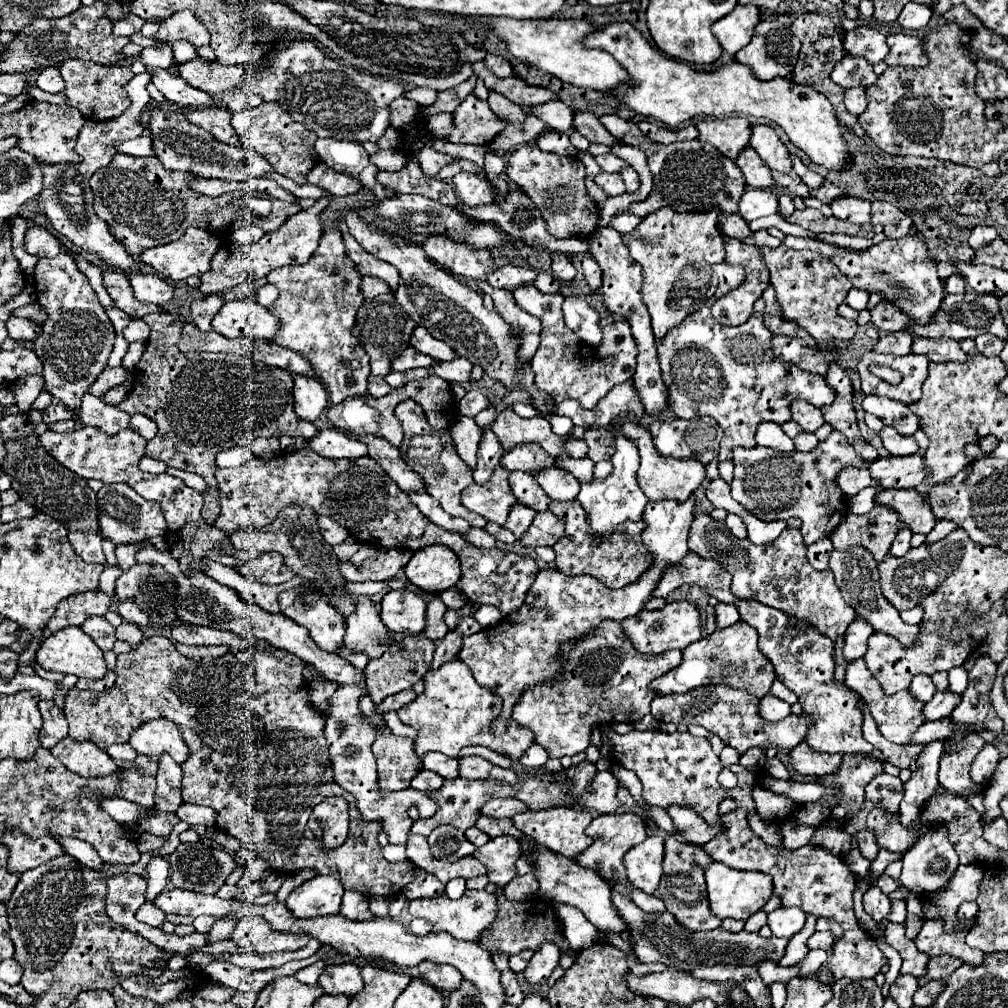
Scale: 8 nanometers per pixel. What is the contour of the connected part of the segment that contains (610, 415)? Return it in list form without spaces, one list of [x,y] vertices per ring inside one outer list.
[[[627,380],[611,388],[611,392],[597,404],[595,410],[579,408],[575,400],[563,400],[555,404],[555,414],[571,418],[573,424],[581,428],[601,428],[601,426],[609,426],[613,418],[623,414],[633,414],[641,418],[645,414],[645,406],[639,400],[633,380]]]

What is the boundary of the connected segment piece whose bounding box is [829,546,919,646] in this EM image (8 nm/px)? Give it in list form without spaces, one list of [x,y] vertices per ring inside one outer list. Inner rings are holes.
[[[851,546],[847,550],[833,550],[831,552],[831,562],[829,562],[833,574],[835,574],[835,584],[843,596],[843,600],[859,614],[863,616],[877,632],[885,632],[897,640],[901,640],[905,646],[913,644],[919,638],[919,626],[909,626],[899,618],[897,608],[887,602],[887,598],[881,592],[881,584],[879,584],[879,570],[877,570],[877,562],[871,556],[869,550],[865,550],[863,546]]]

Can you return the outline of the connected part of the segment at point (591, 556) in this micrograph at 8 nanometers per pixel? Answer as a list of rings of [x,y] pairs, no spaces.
[[[567,500],[567,502],[551,502],[549,508],[559,520],[565,522],[565,534],[563,538],[553,546],[557,558],[555,558],[555,568],[567,576],[579,576],[579,574],[589,574],[597,580],[601,580],[607,588],[623,588],[627,584],[633,584],[639,580],[641,574],[645,574],[651,564],[653,556],[647,552],[643,546],[641,532],[645,528],[645,522],[623,522],[611,532],[609,536],[603,538],[593,538],[593,530],[587,522],[587,512],[579,504],[579,500]]]

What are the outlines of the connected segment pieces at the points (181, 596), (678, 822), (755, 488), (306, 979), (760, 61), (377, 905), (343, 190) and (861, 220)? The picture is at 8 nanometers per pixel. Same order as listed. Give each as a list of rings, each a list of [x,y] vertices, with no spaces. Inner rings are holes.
[[[143,542],[143,548],[141,552],[137,552],[137,558],[141,562],[157,562],[161,564],[163,568],[167,568],[167,572],[171,572],[173,576],[177,576],[177,602],[175,602],[175,612],[177,616],[183,620],[183,622],[189,622],[189,624],[197,624],[197,626],[209,626],[209,628],[217,628],[217,630],[229,630],[245,640],[263,640],[265,644],[269,646],[275,646],[275,648],[283,648],[295,656],[299,656],[303,662],[307,664],[313,664],[325,678],[329,680],[335,680],[339,684],[357,684],[359,688],[363,688],[363,698],[361,698],[361,708],[363,708],[363,714],[369,718],[369,714],[375,710],[375,704],[373,700],[369,698],[369,690],[367,690],[367,684],[365,684],[365,676],[363,676],[363,670],[355,668],[349,660],[337,656],[337,654],[329,654],[329,652],[323,652],[309,636],[307,628],[295,624],[291,618],[283,616],[283,614],[269,614],[261,608],[255,608],[251,604],[247,604],[245,600],[239,598],[239,594],[219,582],[215,582],[213,578],[205,576],[205,574],[197,574],[193,572],[191,576],[185,576],[183,572],[179,572],[179,564],[175,564],[175,558],[171,556],[171,552],[159,552],[157,548],[149,546],[147,542]]]
[[[671,806],[669,816],[673,818],[675,826],[683,834],[683,838],[695,846],[703,846],[709,840],[713,840],[717,834],[723,832],[719,824],[707,824],[697,812],[691,808],[681,808],[681,806]]]
[[[833,430],[833,434],[809,454],[783,454],[763,446],[737,446],[733,448],[733,464],[733,498],[741,502],[759,520],[789,520],[791,516],[801,518],[800,532],[805,544],[813,544],[815,540],[829,536],[835,530],[835,526],[843,522],[847,506],[839,486],[835,484],[835,476],[847,464],[863,466],[859,456],[855,456],[851,444],[847,444],[847,440],[843,440],[843,434],[837,430]]]
[[[319,960],[319,962],[315,962],[315,964],[311,964],[311,966],[303,968],[303,970],[299,970],[295,976],[297,976],[297,980],[303,982],[303,984],[317,984],[317,978],[319,978],[319,974],[323,972],[323,968],[325,968],[325,962]]]
[[[777,20],[757,24],[751,42],[735,56],[737,62],[751,66],[759,80],[789,76],[797,64],[801,42]]]
[[[373,898],[371,902],[369,902],[369,910],[371,910],[371,914],[375,914],[377,918],[385,918],[387,914],[389,914],[389,898]]]
[[[319,162],[311,172],[309,172],[309,184],[315,184],[333,196],[351,196],[363,190],[363,184],[359,178],[353,178],[343,172],[335,172],[333,168],[327,168],[327,164]]]
[[[841,196],[831,204],[833,216],[839,220],[849,220],[853,224],[865,224],[871,218],[871,202],[851,198],[851,196]]]

